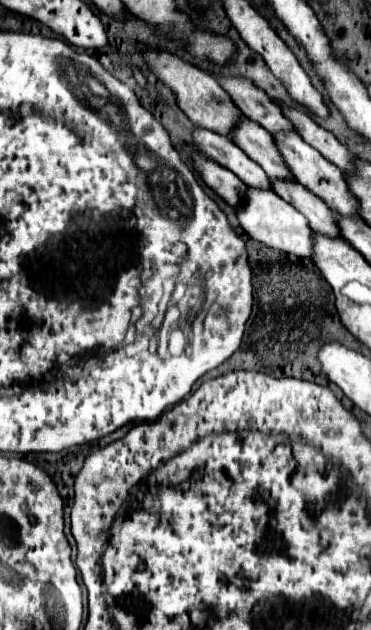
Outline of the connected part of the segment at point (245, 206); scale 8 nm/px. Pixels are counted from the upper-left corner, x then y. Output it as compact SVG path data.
M247 187L245 197L247 197L247 203L241 203L235 211L237 211L237 219L247 235L265 243L271 249L291 253L297 257L311 257L311 227L305 221L305 215L297 213L297 209L293 209L293 205L289 205L285 199L277 197L277 193L273 189Z

